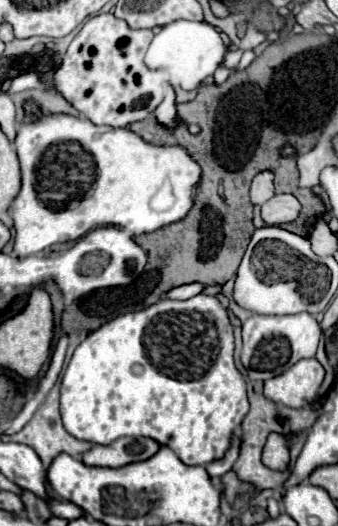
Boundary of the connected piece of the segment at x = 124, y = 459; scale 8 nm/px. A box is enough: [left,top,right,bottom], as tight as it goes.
[84,437,160,467]

